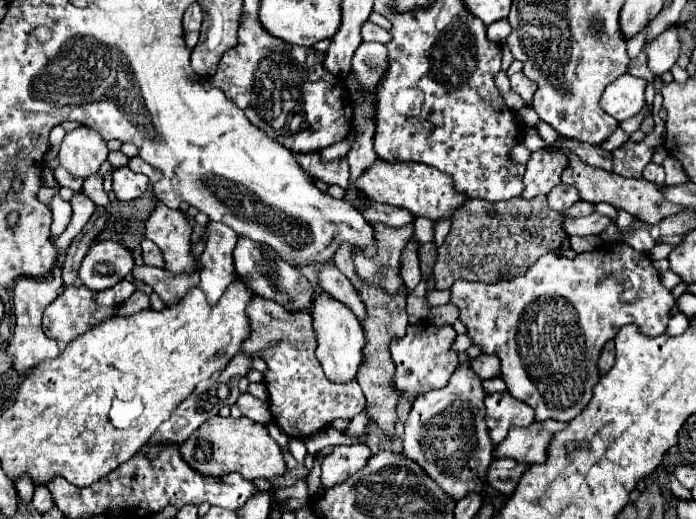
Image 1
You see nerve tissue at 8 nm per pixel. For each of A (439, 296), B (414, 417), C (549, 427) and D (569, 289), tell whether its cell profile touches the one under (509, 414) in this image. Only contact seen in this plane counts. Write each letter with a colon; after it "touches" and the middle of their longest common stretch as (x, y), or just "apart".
A: apart
B: touches (485, 422)
C: touches (514, 426)
D: touches (524, 402)

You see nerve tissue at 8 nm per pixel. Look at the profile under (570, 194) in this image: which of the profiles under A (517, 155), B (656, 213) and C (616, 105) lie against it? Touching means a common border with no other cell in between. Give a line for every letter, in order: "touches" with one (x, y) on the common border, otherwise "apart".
A: apart
B: touches (573, 187)
C: apart

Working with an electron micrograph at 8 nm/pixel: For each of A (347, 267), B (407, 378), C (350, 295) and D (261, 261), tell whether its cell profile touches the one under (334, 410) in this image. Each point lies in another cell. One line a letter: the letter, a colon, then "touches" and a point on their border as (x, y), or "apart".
A: touches (362, 392)
B: apart
C: apart
D: touches (282, 304)

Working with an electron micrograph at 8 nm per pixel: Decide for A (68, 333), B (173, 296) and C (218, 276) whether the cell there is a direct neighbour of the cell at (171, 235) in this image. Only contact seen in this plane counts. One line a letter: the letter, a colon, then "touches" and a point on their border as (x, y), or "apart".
A: apart
B: touches (181, 272)
C: touches (200, 264)

